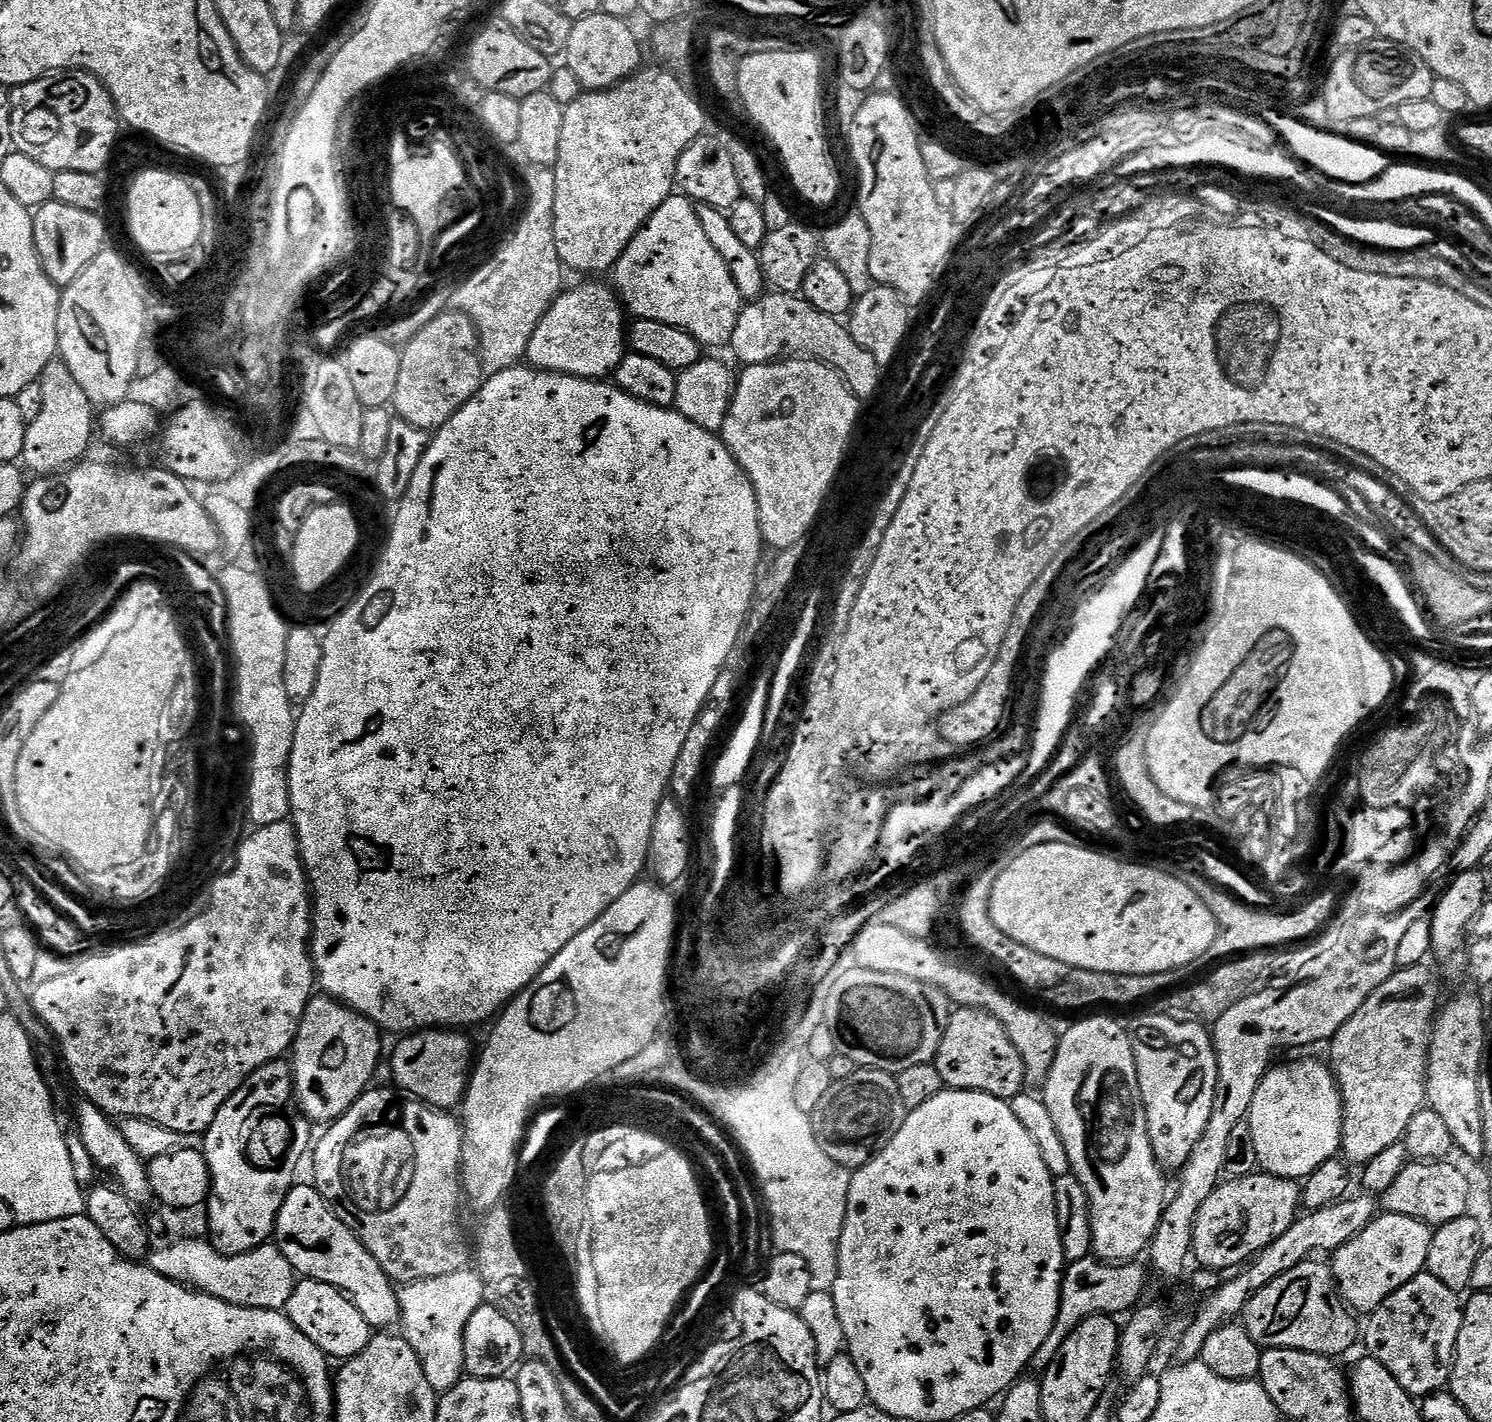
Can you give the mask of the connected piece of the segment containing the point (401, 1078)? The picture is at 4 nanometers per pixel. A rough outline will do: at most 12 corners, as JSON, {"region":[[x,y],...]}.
{"region":[[413,1030],[392,1052],[395,1087],[452,1110],[474,1060],[465,1033]]}

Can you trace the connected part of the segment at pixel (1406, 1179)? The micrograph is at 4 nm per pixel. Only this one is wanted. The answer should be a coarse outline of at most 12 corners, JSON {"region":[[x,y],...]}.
{"region":[[1409,1162],[1385,1213],[1429,1226],[1467,1216],[1472,1181],[1452,1162]]}

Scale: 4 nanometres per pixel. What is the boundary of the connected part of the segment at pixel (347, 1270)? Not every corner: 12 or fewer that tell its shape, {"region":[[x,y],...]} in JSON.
{"region":[[311,1183],[276,1216],[293,1272],[345,1292],[373,1330],[397,1285]]}

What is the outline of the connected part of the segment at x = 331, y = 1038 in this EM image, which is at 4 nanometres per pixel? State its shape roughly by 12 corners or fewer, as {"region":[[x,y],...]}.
{"region":[[313,995],[290,1049],[294,1100],[313,1125],[373,1083],[381,1029]]}

